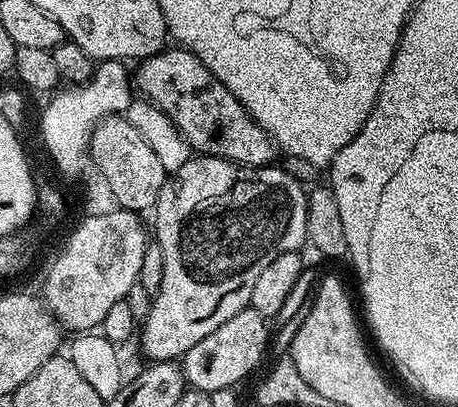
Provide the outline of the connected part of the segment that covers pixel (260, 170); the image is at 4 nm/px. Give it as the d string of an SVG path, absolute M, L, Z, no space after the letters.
M191 156L179 171L168 177L153 207L153 238L161 244L165 272L137 338L151 362L182 359L193 344L205 340L205 336L217 332L225 320L233 320L237 312L250 307L253 284L272 260L285 252L302 251L308 245L307 195L301 182L275 164L240 166L224 158Z

